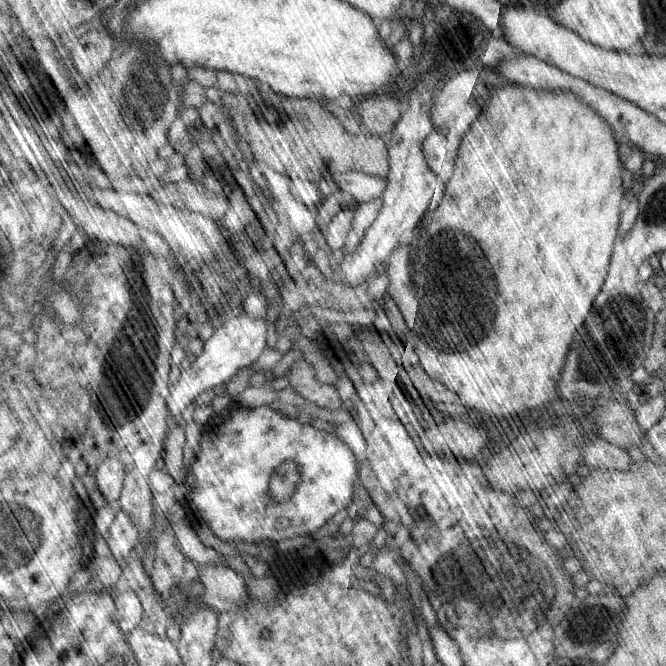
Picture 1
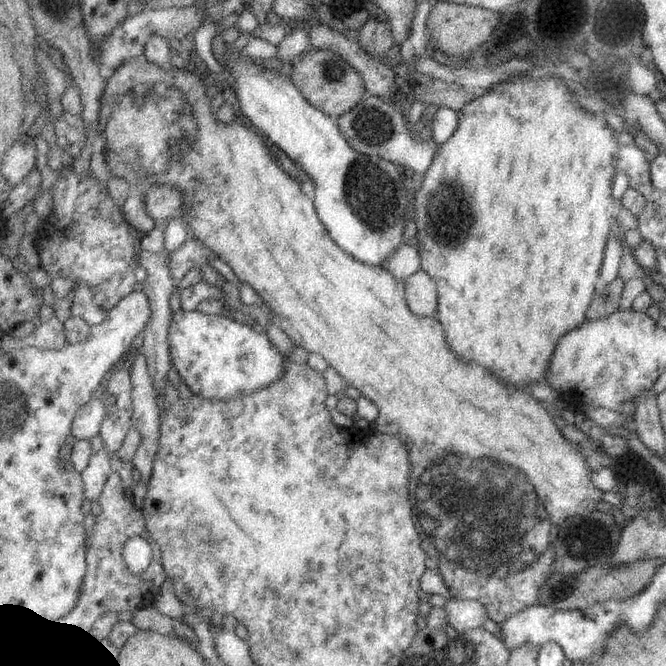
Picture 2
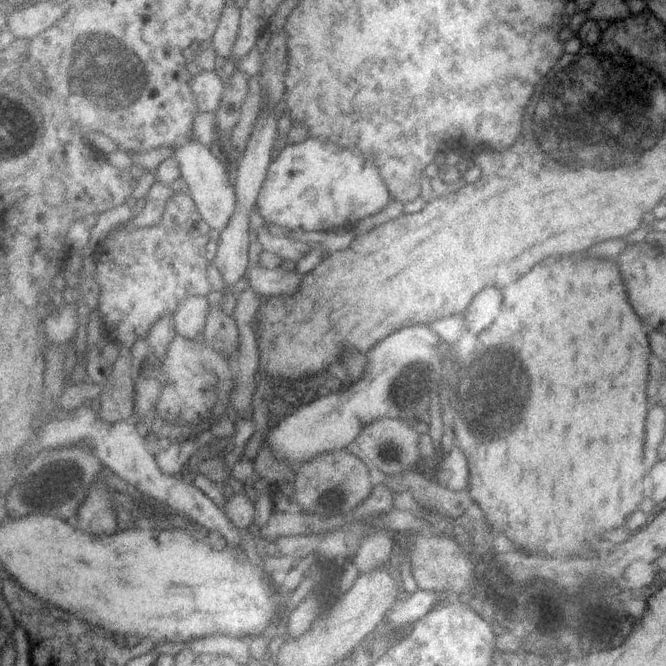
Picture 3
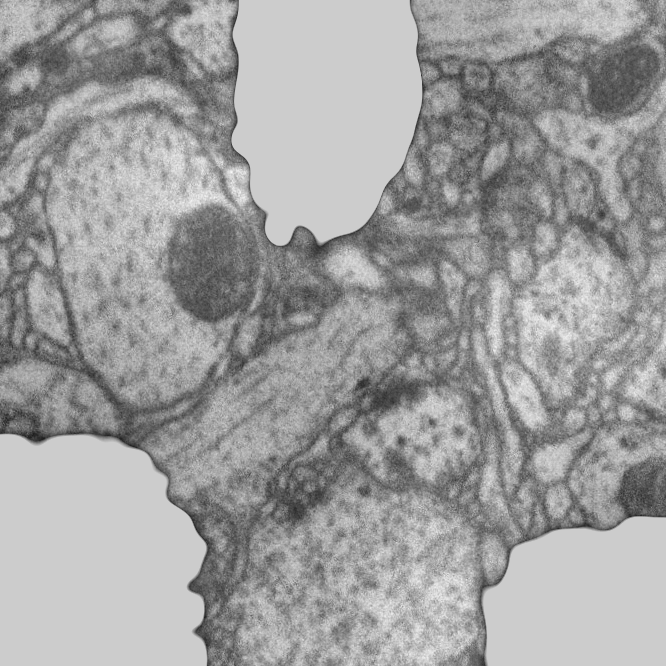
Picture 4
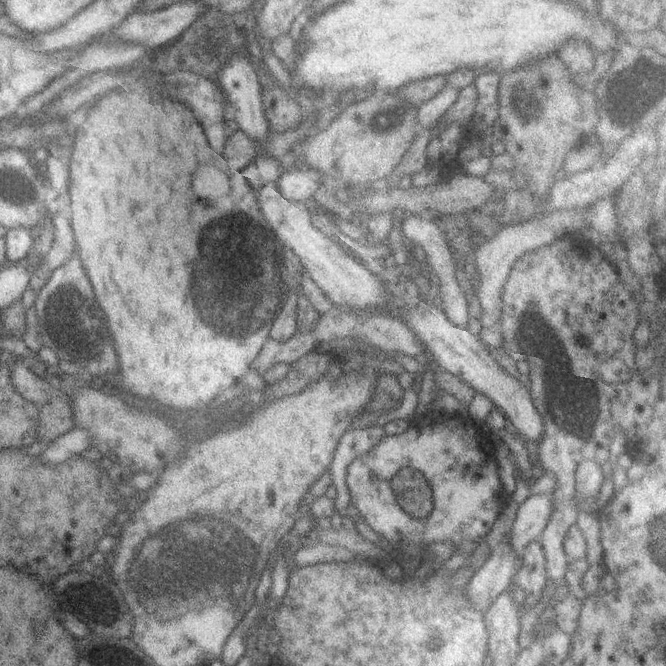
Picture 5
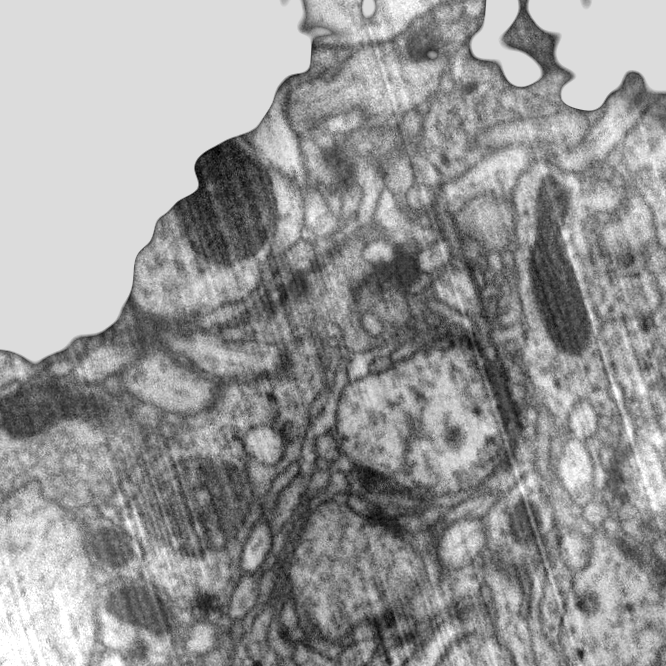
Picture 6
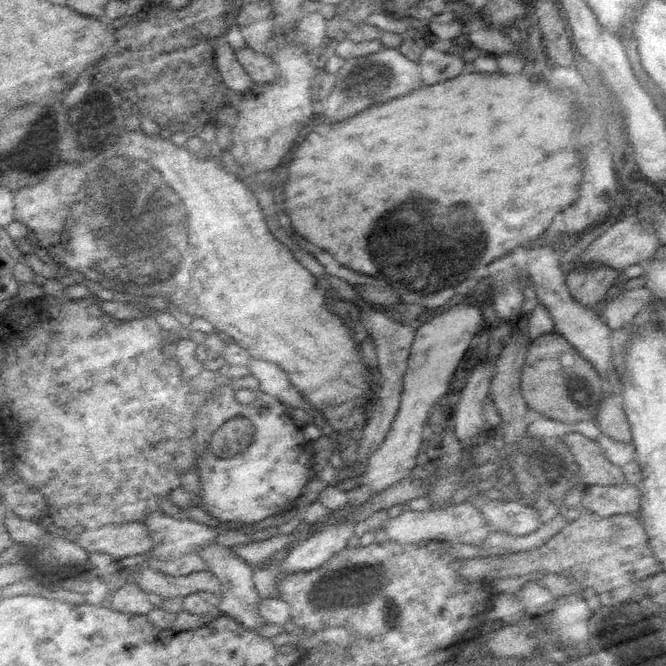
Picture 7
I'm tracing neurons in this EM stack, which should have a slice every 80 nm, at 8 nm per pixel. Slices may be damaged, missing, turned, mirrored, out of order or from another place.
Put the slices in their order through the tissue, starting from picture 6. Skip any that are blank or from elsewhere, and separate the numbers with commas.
6, 1, 5, 7, 4, 3, 2

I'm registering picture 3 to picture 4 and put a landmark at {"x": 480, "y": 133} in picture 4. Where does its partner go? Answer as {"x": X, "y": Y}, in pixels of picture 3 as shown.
{"x": 203, "y": 466}

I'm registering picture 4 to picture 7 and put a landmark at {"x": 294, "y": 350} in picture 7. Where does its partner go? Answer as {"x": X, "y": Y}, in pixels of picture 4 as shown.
{"x": 311, "y": 395}

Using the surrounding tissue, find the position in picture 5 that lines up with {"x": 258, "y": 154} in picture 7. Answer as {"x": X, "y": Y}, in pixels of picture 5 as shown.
{"x": 133, "y": 440}

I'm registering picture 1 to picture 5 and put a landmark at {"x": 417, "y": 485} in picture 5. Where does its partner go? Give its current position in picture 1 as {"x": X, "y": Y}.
{"x": 281, "y": 474}

